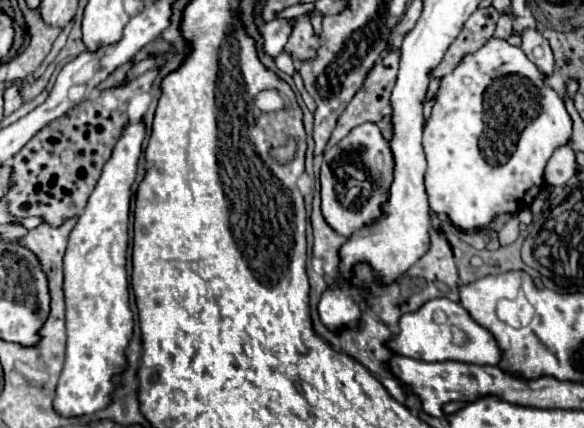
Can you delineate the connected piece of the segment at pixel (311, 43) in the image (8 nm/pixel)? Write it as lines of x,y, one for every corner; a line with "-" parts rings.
307,16
293,18
293,32
289,34
285,52
293,60
307,62
307,60
317,58
317,42
319,42
319,34
315,34
309,18

